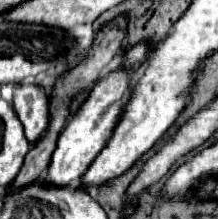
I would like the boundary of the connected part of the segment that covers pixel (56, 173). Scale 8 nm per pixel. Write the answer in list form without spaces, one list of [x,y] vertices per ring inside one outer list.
[[[134,45],[128,53],[126,53],[126,59],[124,59],[124,65],[114,71],[114,73],[108,73],[106,77],[102,77],[96,87],[90,91],[88,99],[82,103],[82,107],[78,109],[78,113],[66,123],[66,129],[62,131],[62,135],[58,137],[58,147],[52,155],[52,161],[50,161],[50,167],[48,167],[48,173],[46,177],[42,177],[42,185],[54,185],[54,187],[66,187],[70,185],[72,181],[80,179],[86,169],[90,167],[90,163],[96,159],[96,155],[102,151],[102,147],[106,145],[108,137],[112,135],[112,129],[114,125],[118,123],[120,115],[122,115],[122,99],[130,87],[130,71],[136,69],[136,65],[140,61],[146,59],[146,55],[150,53],[148,45]]]

